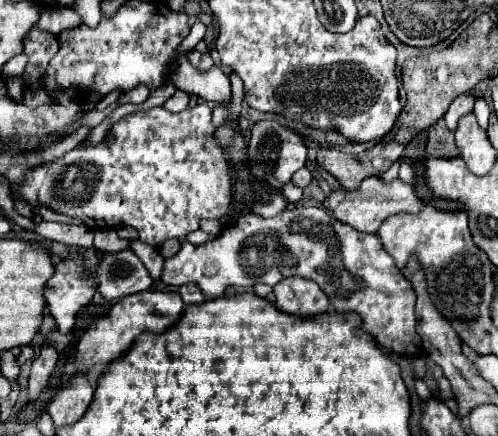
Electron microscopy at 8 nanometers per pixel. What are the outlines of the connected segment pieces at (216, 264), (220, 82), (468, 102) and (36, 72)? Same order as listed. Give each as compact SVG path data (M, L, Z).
M296 207L292 211L282 211L270 219L256 217L254 213L244 213L236 219L234 225L226 227L212 241L206 241L202 245L192 245L188 241L182 241L180 251L164 261L164 271L162 271L162 281L166 285L180 287L186 283L196 283L208 299L220 297L230 285L236 287L252 287L256 283L276 285L286 277L304 277L316 281L320 289L330 297L330 303L338 313L348 313L348 311L358 313L362 321L368 323L368 329L364 331L370 333L388 351L398 353L402 357L418 357L424 353L420 335L416 331L416 323L418 323L414 313L416 293L410 281L406 281L404 275L396 269L392 257L382 249L380 239L376 235L360 233L350 225L344 225L322 207Z
M180 57L172 69L170 79L176 89L198 95L206 101L216 101L218 105L226 105L230 101L230 81L220 67L198 71L188 63L186 57Z
M464 93L464 95L460 95L458 99L452 101L452 105L448 107L448 111L446 111L446 115L444 115L444 119L446 119L446 129L448 129L448 131L456 131L458 119L474 109L474 101L476 101L476 99L474 99L472 95L468 95L468 93Z
M34 27L26 39L24 39L24 53L28 55L28 65L26 65L26 85L32 91L40 89L40 77L44 75L50 59L56 55L58 51L58 35L48 33L48 31L40 31L38 27Z

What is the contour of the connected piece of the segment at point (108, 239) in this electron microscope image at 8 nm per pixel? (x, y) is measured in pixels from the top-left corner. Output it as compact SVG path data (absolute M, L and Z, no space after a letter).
M98 229L96 237L94 237L94 247L102 253L116 253L116 251L124 251L130 245L130 241L120 239L116 235L114 229Z

